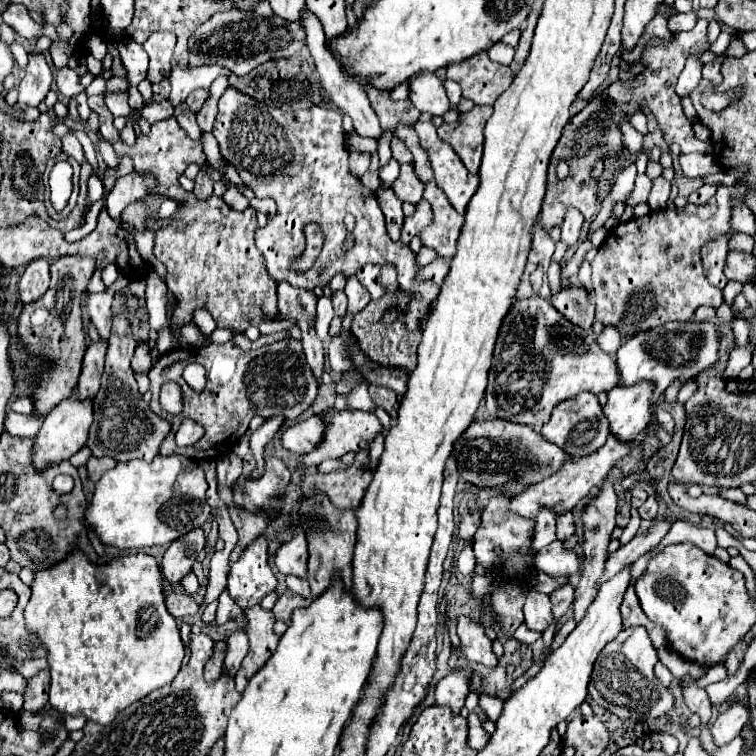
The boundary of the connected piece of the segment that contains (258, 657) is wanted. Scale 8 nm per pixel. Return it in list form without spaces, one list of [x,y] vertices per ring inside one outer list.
[[[259,604],[251,606],[245,610],[249,626],[247,626],[247,636],[249,636],[249,654],[245,656],[237,676],[235,676],[235,688],[239,694],[243,694],[245,684],[249,678],[263,668],[263,664],[271,658],[271,654],[277,648],[279,636],[273,632],[275,616],[271,610],[263,610]]]

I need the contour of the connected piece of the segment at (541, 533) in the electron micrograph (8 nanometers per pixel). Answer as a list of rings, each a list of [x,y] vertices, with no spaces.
[[[541,506],[537,514],[537,534],[533,540],[533,548],[541,550],[553,540],[555,540],[555,512],[551,506]]]

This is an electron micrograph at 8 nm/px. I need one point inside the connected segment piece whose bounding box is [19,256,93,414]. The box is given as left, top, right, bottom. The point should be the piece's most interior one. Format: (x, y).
(51, 326)

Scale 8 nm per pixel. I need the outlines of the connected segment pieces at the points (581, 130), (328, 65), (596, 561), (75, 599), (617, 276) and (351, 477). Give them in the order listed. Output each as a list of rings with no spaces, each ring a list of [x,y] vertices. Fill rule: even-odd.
[[[699,20],[697,26],[689,32],[675,32],[671,40],[665,38],[651,38],[651,42],[645,46],[641,62],[645,70],[633,78],[627,80],[617,80],[613,82],[607,90],[597,94],[581,112],[577,112],[569,124],[563,128],[563,136],[552,154],[549,163],[549,178],[547,178],[547,194],[543,200],[543,210],[539,224],[545,228],[559,226],[565,220],[565,212],[569,206],[575,206],[585,220],[591,220],[597,212],[597,196],[599,196],[599,186],[597,180],[591,176],[593,166],[601,160],[613,160],[613,158],[623,158],[625,156],[625,144],[623,144],[623,132],[621,132],[621,122],[631,120],[635,112],[639,112],[643,106],[649,108],[651,114],[655,114],[659,128],[665,134],[665,140],[673,140],[673,144],[681,146],[681,154],[689,152],[701,152],[705,154],[709,148],[709,142],[701,142],[695,138],[691,130],[691,122],[687,120],[685,112],[681,110],[681,98],[675,92],[677,78],[681,70],[687,64],[687,56],[695,56],[697,60],[701,58],[703,52],[709,50],[707,42],[707,20]],[[559,160],[569,162],[569,176],[559,180],[555,174],[555,166]]]
[[[303,8],[299,22],[301,22],[301,26],[303,26],[305,34],[307,34],[307,48],[309,48],[309,52],[311,52],[315,70],[319,72],[321,84],[323,84],[323,88],[327,90],[331,102],[337,104],[345,114],[349,114],[349,116],[353,118],[353,126],[355,126],[355,132],[357,132],[357,134],[369,136],[369,138],[379,138],[381,132],[383,132],[383,130],[381,130],[381,124],[379,124],[379,118],[377,118],[377,114],[373,112],[373,108],[369,106],[369,98],[367,98],[365,90],[361,90],[361,86],[357,86],[357,82],[353,82],[353,80],[343,72],[343,68],[339,66],[337,58],[331,54],[329,44],[327,44],[327,38],[325,38],[325,32],[323,32],[321,20],[319,20],[309,8]]]
[[[609,482],[603,484],[599,496],[589,502],[589,506],[585,508],[585,514],[583,514],[583,524],[585,524],[585,530],[583,530],[583,538],[585,538],[585,544],[583,544],[583,564],[581,564],[581,582],[577,584],[575,588],[575,602],[573,602],[573,612],[575,612],[575,622],[579,624],[589,608],[589,604],[597,598],[597,592],[599,592],[599,578],[603,576],[603,570],[605,570],[605,562],[609,558],[607,554],[607,546],[611,542],[611,532],[615,528],[615,516],[617,516],[617,494],[613,490],[613,486]]]
[[[77,548],[51,568],[35,572],[31,590],[33,594],[25,608],[25,622],[39,634],[43,646],[49,650],[49,706],[61,714],[81,714],[93,722],[109,724],[125,706],[145,698],[177,676],[185,646],[177,620],[165,606],[165,588],[155,556],[139,552],[95,564]]]
[[[733,184],[733,186],[719,186],[717,194],[703,206],[687,204],[685,208],[675,210],[651,210],[643,218],[633,218],[629,222],[621,222],[615,226],[607,240],[601,244],[597,256],[591,262],[593,268],[593,302],[595,302],[595,318],[603,324],[613,324],[621,330],[623,338],[629,334],[637,334],[641,330],[649,330],[653,326],[661,326],[671,320],[689,320],[699,306],[713,306],[719,308],[723,302],[721,290],[703,274],[699,250],[701,246],[715,238],[717,234],[729,234],[731,236],[731,196],[737,196],[743,200],[745,186]]]
[[[355,466],[347,470],[335,470],[329,474],[309,474],[303,478],[303,494],[309,496],[311,490],[325,488],[325,494],[339,508],[357,508],[365,490],[369,486],[371,472],[359,470]]]

